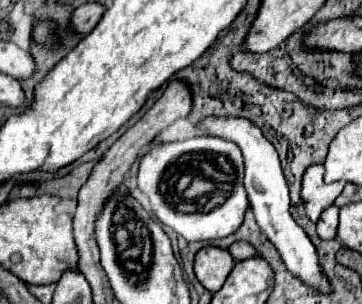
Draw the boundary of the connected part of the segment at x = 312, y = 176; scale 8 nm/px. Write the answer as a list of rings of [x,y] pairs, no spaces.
[[[312,165],[306,169],[302,179],[302,201],[310,221],[318,221],[320,213],[334,205],[336,197],[344,189],[344,181],[324,183],[324,165]]]

